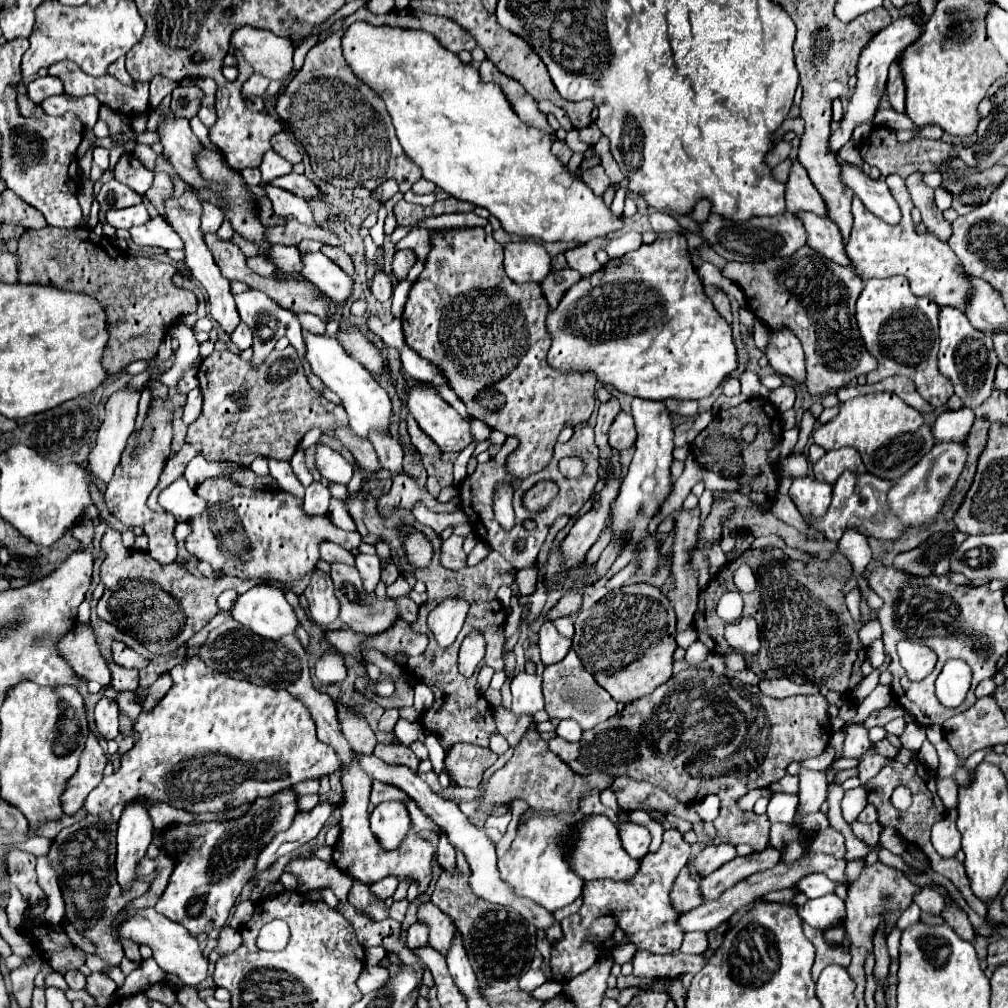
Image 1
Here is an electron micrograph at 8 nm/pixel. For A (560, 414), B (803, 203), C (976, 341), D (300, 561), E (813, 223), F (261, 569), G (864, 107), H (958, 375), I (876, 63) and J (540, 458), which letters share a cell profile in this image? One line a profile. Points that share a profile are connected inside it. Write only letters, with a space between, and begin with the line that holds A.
A J
B
C H
D F
E
G I

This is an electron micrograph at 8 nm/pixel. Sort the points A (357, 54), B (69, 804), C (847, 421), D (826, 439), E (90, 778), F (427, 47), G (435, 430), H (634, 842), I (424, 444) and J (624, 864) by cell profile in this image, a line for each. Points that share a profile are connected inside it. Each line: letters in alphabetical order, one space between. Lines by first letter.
A F
B E
C D
G
H
I
J

